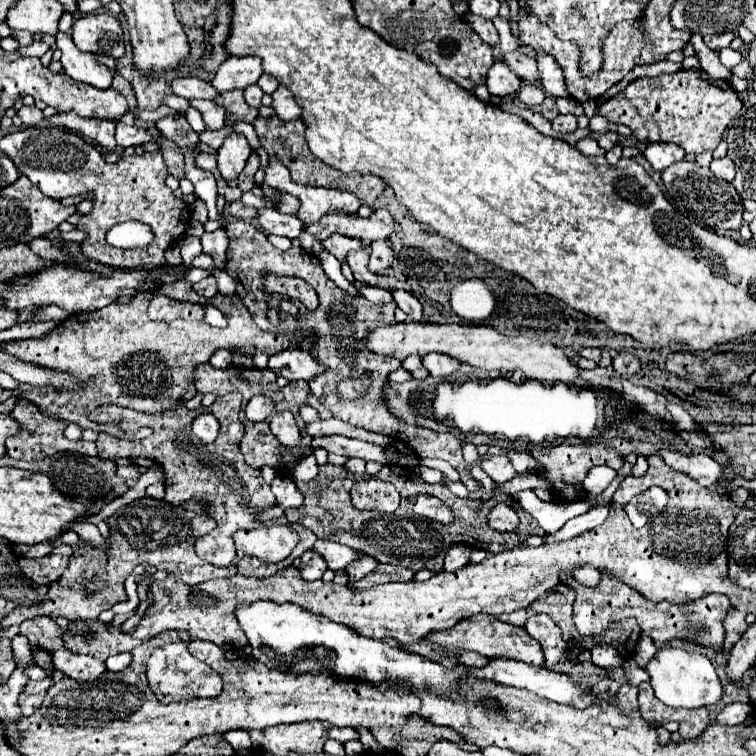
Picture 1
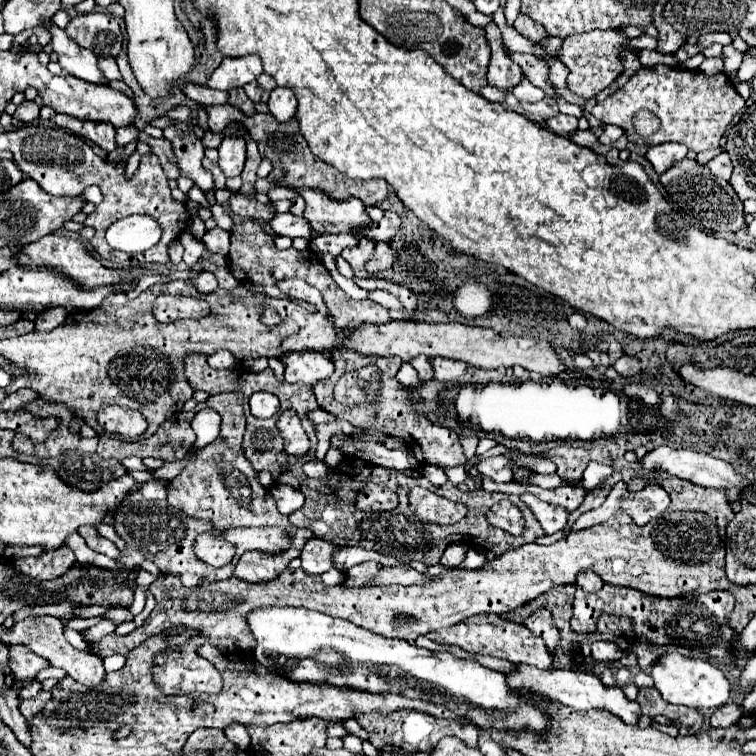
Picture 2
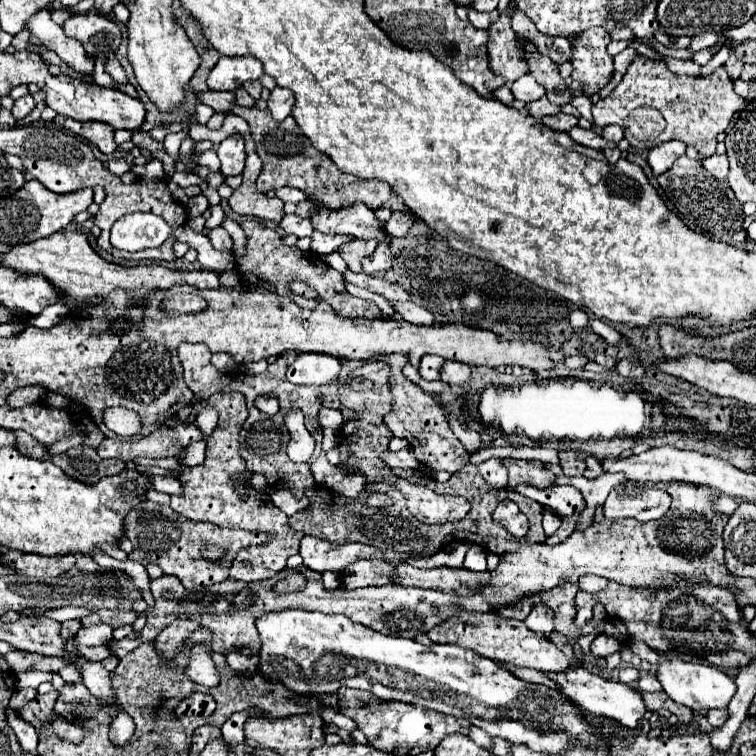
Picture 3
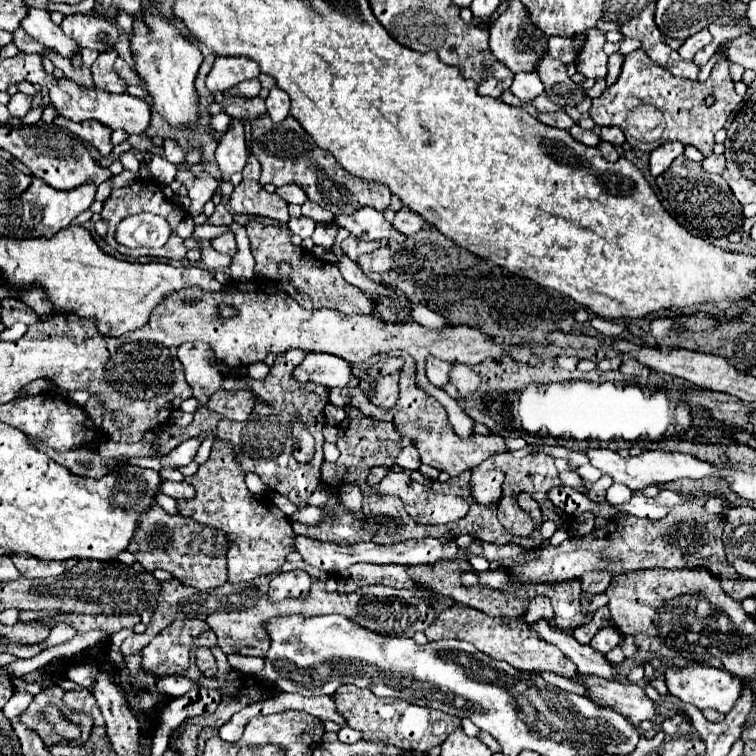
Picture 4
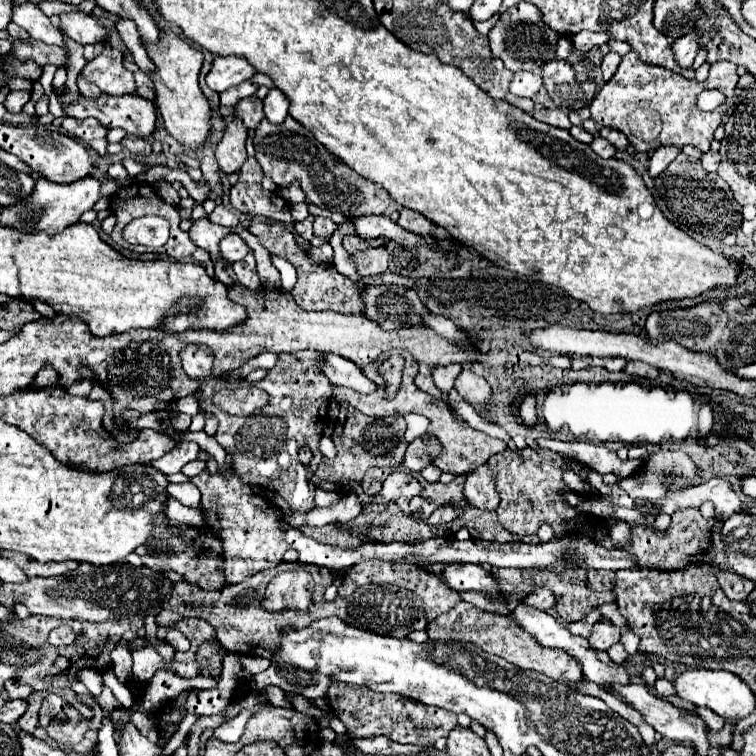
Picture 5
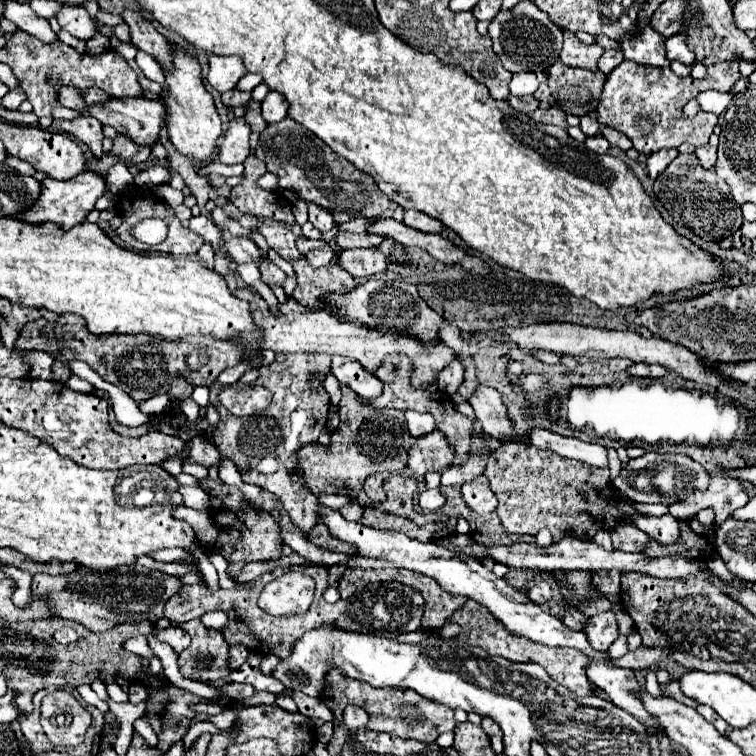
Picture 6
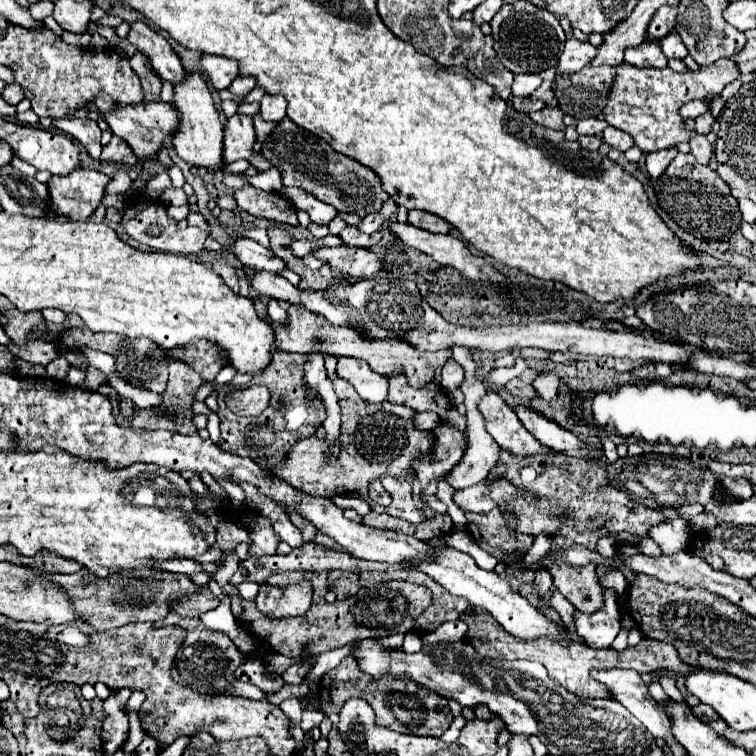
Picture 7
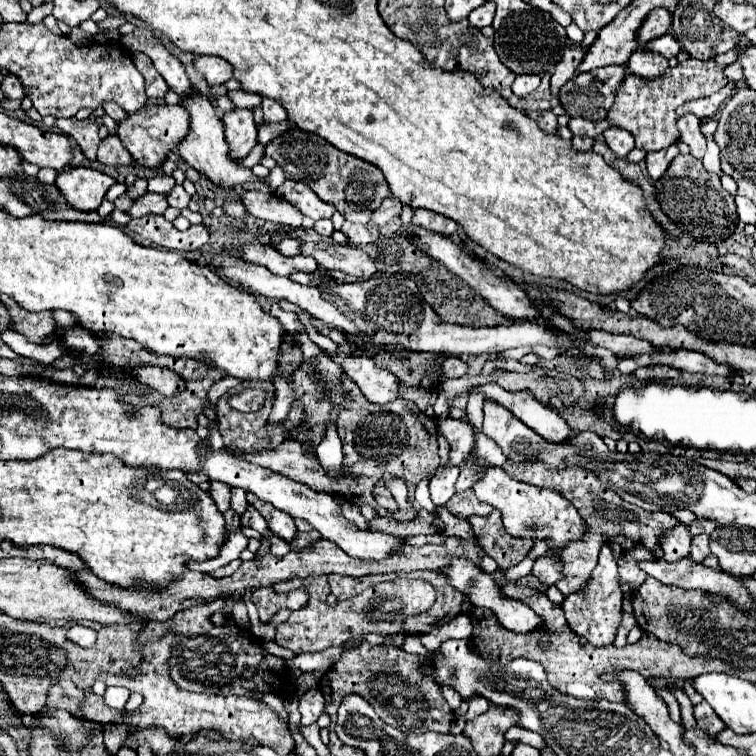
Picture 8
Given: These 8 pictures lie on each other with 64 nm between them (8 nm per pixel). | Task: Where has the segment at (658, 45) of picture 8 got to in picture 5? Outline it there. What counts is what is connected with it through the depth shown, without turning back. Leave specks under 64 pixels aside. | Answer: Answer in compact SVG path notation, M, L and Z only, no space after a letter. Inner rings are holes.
M690 32L690 34L678 38L678 40L672 44L674 54L676 54L680 66L684 66L684 68L692 66L694 56L696 56L696 52L700 50L700 42L698 42L698 38L700 38L700 36L698 36L696 32Z

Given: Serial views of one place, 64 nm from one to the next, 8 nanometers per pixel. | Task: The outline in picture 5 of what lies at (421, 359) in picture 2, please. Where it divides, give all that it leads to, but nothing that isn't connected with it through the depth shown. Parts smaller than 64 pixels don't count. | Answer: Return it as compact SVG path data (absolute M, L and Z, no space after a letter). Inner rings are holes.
M448 364L448 366L438 366L432 370L434 384L442 392L450 392L454 388L454 378L458 376L458 370L462 370L462 364Z

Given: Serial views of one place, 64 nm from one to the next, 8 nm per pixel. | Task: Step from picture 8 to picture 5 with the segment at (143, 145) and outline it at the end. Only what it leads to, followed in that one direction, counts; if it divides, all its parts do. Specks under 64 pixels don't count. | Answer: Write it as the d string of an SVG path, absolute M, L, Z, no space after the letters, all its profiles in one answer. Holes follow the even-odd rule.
M102 94L100 98L78 98L76 102L64 106L62 110L78 120L96 118L106 128L122 128L126 134L148 138L156 128L156 106L150 100L144 100L134 94L110 96Z

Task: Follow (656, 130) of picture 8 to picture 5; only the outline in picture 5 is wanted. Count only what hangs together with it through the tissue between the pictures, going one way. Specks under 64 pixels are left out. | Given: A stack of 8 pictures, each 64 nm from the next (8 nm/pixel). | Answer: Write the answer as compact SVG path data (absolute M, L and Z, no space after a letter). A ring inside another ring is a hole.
M628 52L622 58L614 78L610 82L606 82L602 86L602 90L596 94L596 98L592 100L590 114L596 124L610 126L610 128L624 132L628 136L630 144L636 148L636 152L654 152L658 146L664 146L664 144L676 144L676 146L692 144L698 150L708 152L710 142L714 138L714 130L722 124L722 118L726 116L726 112L736 104L736 94L734 94L736 84L738 84L738 74L736 74L736 64L732 64L732 62L714 62L710 68L708 80L696 82L696 80L682 78L676 72L666 70L662 66L652 66L652 64L642 62L638 52ZM712 88L720 90L726 96L726 100L714 112L698 110L698 106L696 106L698 94L704 90L712 90ZM640 106L648 106L648 108L656 110L664 122L660 136L652 142L644 142L644 140L632 136L626 128L628 114Z

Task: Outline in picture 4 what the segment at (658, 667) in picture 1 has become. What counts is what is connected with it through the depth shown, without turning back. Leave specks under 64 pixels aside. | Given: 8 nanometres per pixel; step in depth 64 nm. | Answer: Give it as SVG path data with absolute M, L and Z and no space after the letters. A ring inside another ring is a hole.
M688 664L684 668L666 668L664 672L664 682L668 686L668 692L676 698L680 698L684 704L692 704L700 710L704 708L714 708L722 714L730 712L730 708L734 706L734 702L740 698L740 690L742 690L742 682L732 676L726 670L718 670L712 666L698 666L698 664Z

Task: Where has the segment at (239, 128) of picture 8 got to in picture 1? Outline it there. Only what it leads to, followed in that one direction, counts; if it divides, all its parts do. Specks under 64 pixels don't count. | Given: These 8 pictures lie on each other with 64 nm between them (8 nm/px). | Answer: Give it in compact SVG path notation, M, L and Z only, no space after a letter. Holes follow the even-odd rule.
M232 132L224 140L222 148L216 154L218 170L220 170L222 178L226 182L238 178L238 174L244 170L248 158L250 158L250 154L252 154L252 148L250 148L248 140L244 138L244 134L242 132Z

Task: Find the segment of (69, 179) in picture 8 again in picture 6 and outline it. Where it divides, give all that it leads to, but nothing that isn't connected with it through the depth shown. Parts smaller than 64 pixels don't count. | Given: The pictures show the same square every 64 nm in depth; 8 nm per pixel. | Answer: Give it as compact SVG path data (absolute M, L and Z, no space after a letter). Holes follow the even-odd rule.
M86 170L78 178L70 178L70 182L54 182L52 178L44 178L40 184L38 202L34 202L28 210L14 214L14 218L20 222L28 222L28 224L52 222L52 224L60 226L62 230L68 230L68 228L84 222L86 214L90 210L94 210L94 204L104 194L104 190L106 190L104 178L96 172L90 172L90 170Z

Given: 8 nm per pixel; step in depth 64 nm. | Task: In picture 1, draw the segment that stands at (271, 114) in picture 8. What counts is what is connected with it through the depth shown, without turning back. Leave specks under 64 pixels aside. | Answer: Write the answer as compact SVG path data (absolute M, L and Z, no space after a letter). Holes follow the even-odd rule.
M278 86L276 92L272 94L272 98L274 98L275 114L283 122L288 122L301 117L302 110L301 108L298 108L298 104L294 102L294 98L292 98L292 94L290 94L288 88Z

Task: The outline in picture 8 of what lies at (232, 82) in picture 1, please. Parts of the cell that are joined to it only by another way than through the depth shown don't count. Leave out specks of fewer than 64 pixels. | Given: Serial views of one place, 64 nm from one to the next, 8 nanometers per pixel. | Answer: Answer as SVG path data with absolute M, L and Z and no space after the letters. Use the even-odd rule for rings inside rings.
M196 56L194 66L198 72L202 72L210 86L226 84L232 78L232 64L218 56Z

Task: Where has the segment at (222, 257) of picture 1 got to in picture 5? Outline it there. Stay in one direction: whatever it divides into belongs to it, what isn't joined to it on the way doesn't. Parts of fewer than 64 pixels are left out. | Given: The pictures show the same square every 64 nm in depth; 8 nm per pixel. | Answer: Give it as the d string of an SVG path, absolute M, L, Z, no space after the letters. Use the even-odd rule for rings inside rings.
M228 234L226 238L220 240L220 254L224 256L226 262L236 262L248 254L248 246L238 234Z

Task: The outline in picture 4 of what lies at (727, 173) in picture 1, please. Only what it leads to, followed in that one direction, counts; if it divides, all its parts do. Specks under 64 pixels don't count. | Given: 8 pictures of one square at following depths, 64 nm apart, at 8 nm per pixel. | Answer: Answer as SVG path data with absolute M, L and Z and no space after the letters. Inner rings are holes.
M712 154L712 156L708 156L708 158L702 160L702 166L704 166L706 172L722 174L724 168L726 168L726 160L724 160L724 156L716 156L716 154Z

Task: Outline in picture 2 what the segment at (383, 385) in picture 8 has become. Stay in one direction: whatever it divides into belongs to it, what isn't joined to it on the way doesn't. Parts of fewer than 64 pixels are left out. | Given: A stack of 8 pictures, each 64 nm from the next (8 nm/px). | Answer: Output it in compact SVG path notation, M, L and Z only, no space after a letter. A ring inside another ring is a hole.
M288 352L288 354L282 354L278 360L284 364L286 382L314 384L330 378L330 374L334 372L334 364L324 354L314 354L314 352L290 354Z

